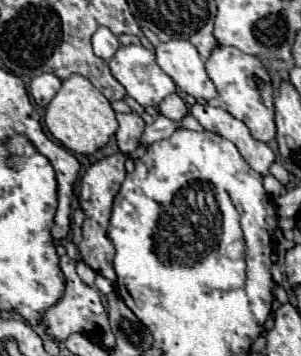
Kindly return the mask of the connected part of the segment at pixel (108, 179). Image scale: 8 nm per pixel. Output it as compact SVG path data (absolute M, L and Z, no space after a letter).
M122 152L110 154L102 160L98 160L96 164L92 164L86 174L82 176L82 184L80 184L80 206L86 214L84 226L82 226L82 242L80 242L80 254L82 260L100 276L108 278L108 280L116 280L114 274L114 266L112 266L112 258L114 258L114 246L112 240L108 238L108 222L110 222L110 212L112 212L112 200L120 190L120 184L126 176L124 170L124 160L126 156Z

